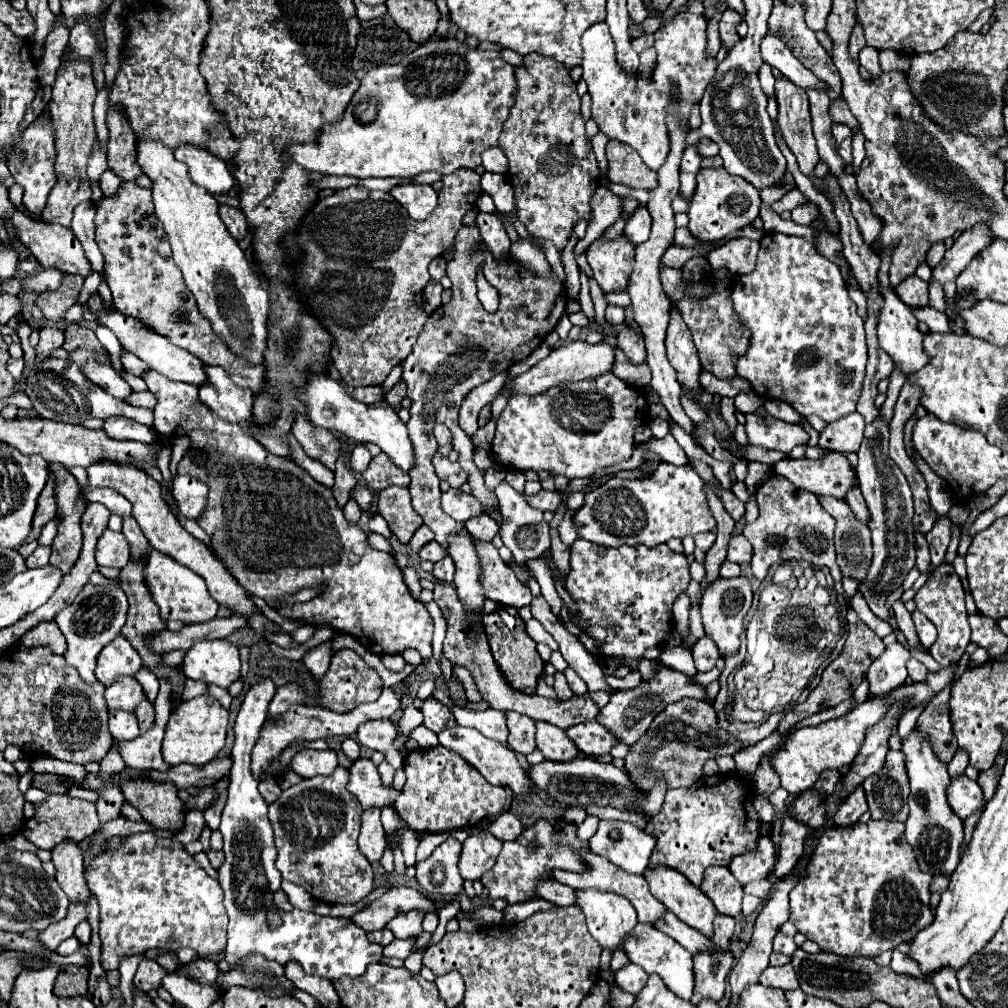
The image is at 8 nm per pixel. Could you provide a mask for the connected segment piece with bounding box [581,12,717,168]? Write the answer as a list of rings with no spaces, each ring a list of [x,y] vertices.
[[[679,12],[671,24],[655,32],[655,50],[657,50],[657,66],[651,80],[643,80],[641,76],[625,76],[615,62],[615,46],[609,34],[609,26],[605,22],[597,22],[585,30],[581,38],[583,46],[583,80],[589,86],[589,94],[593,98],[593,118],[597,120],[601,132],[607,134],[609,140],[625,142],[637,148],[649,168],[661,168],[669,154],[669,130],[665,126],[665,116],[669,110],[669,94],[671,84],[679,86],[681,92],[681,116],[689,118],[689,108],[693,102],[699,102],[705,86],[715,74],[717,62],[707,58],[705,46],[705,20],[691,12]]]

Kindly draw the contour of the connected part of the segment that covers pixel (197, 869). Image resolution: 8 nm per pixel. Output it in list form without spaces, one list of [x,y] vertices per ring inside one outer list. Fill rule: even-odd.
[[[141,832],[129,836],[129,840],[113,854],[97,856],[89,868],[85,868],[85,880],[89,890],[97,896],[101,908],[101,966],[113,970],[119,966],[123,956],[143,954],[145,950],[181,950],[191,948],[197,956],[217,956],[225,952],[227,944],[227,914],[223,906],[223,892],[215,878],[211,878],[191,854],[185,852],[183,844],[169,838],[159,838],[153,832]]]

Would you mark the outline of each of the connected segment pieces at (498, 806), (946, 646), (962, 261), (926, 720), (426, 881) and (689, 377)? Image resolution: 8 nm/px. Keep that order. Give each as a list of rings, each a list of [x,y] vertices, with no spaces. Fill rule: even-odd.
[[[417,748],[405,756],[407,782],[395,800],[399,816],[421,832],[451,832],[473,828],[489,816],[503,812],[507,792],[481,778],[481,774],[447,748]]]
[[[943,562],[939,566],[939,574],[937,574],[937,594],[933,594],[933,608],[925,608],[925,616],[939,630],[939,636],[937,636],[935,644],[929,648],[929,654],[941,666],[957,662],[963,656],[967,644],[971,642],[971,628],[969,628],[969,622],[967,622],[967,610],[965,610],[965,590],[959,582],[961,580],[955,574],[955,570],[951,566],[947,566],[947,562]]]
[[[977,224],[969,232],[963,232],[955,240],[955,244],[945,252],[941,264],[933,268],[931,282],[939,282],[941,286],[945,282],[955,282],[957,274],[969,264],[969,260],[973,260],[977,252],[991,244],[991,240],[993,234],[989,232],[989,228],[985,228],[985,224]]]
[[[951,685],[945,687],[939,696],[933,698],[917,718],[915,728],[923,732],[921,736],[927,736],[935,756],[944,763],[948,763],[957,752],[957,742],[951,732],[949,716],[949,698]]]
[[[449,836],[441,846],[433,850],[429,858],[419,862],[417,868],[417,882],[429,896],[455,896],[461,894],[461,908],[465,912],[473,910],[471,900],[463,892],[463,878],[457,870],[457,860],[461,854],[461,842]]]
[[[671,306],[671,320],[667,328],[665,346],[667,346],[669,362],[677,370],[677,380],[691,390],[699,390],[701,388],[699,386],[701,362],[697,356],[697,348],[693,344],[687,324],[681,318],[681,312],[673,306]]]

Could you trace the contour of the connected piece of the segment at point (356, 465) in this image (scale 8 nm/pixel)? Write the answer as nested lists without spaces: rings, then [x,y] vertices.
[[[363,444],[355,446],[355,450],[351,452],[351,458],[349,458],[349,468],[351,468],[353,472],[361,474],[361,472],[369,466],[369,462],[371,462],[371,454],[369,454],[369,450],[367,450]]]

